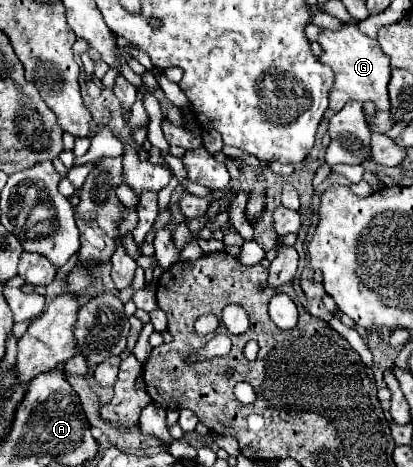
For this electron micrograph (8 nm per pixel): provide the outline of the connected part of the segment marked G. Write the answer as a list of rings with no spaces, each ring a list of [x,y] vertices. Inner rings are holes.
[[[345,23],[345,27],[341,27],[339,31],[323,31],[317,41],[323,47],[321,61],[329,65],[335,73],[335,85],[331,89],[329,109],[337,113],[349,101],[359,101],[359,103],[371,101],[375,103],[377,113],[369,115],[367,123],[373,133],[387,133],[395,125],[393,115],[389,115],[389,93],[387,93],[387,85],[391,79],[391,65],[389,57],[379,49],[377,39],[363,35],[355,23]]]

